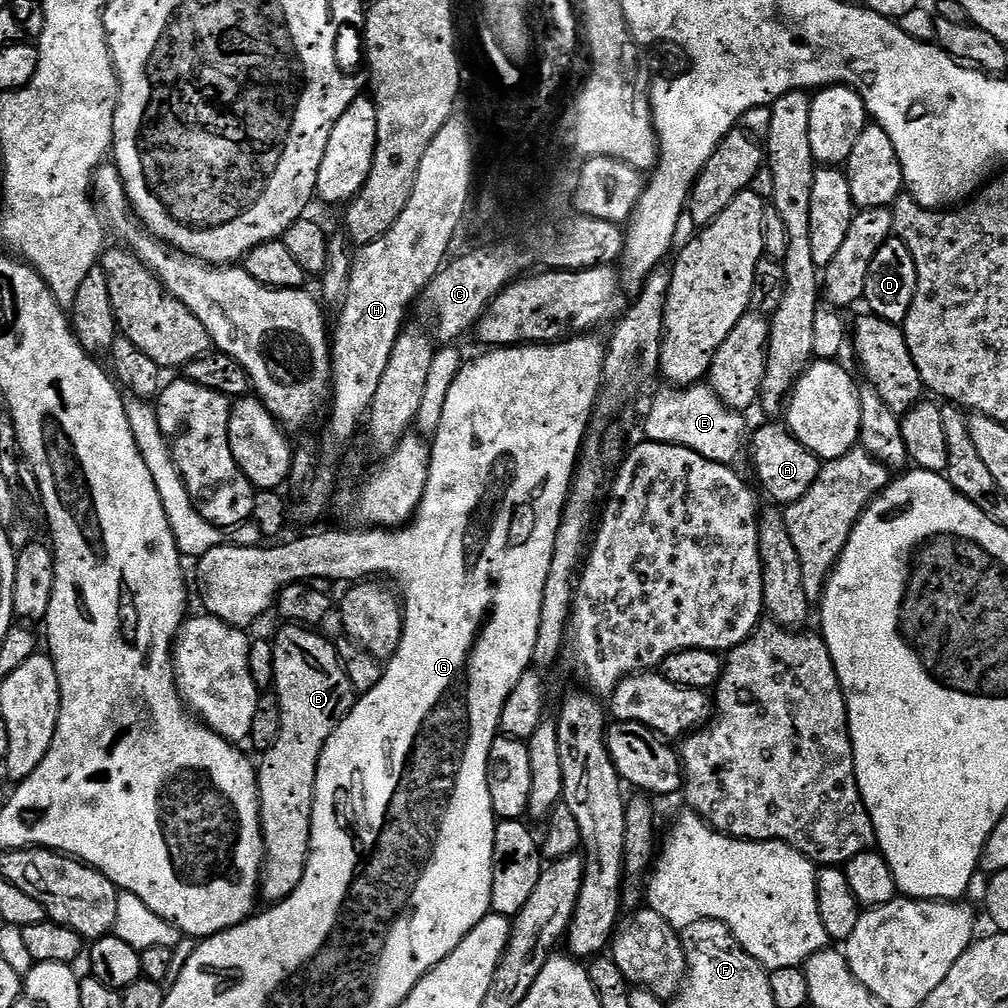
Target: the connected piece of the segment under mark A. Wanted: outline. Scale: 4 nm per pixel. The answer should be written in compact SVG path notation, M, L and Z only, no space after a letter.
M764 422L768 424L764 424L761 426L760 429L757 430L756 433L753 434L751 433L750 436L750 442L752 438L752 464L754 467L756 467L756 476L758 479L760 479L760 484L762 487L765 488L766 491L768 491L768 496L772 500L777 500L778 503L777 505L780 506L787 506L790 504L793 504L794 502L798 502L798 498L802 498L805 496L806 493L810 490L810 486L814 486L814 482L818 478L818 474L820 473L821 467L822 467L822 461L820 457L815 456L813 452L810 450L806 450L806 446L802 446L802 442L798 442L798 438L794 438L792 436L792 432L789 430L787 423L784 422Z

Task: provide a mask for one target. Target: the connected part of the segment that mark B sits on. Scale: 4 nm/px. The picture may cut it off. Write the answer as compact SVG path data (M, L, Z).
M288 622L283 625L285 628L277 634L276 638L271 641L273 648L273 674L275 676L274 694L280 700L282 706L282 730L278 734L278 742L274 742L271 750L263 753L262 759L259 761L258 771L256 774L256 785L260 791L260 825L262 826L262 834L264 835L264 869L260 872L260 891L259 895L268 899L268 902L279 902L289 896L290 893L298 886L298 882L302 882L302 874L304 867L308 861L308 854L312 847L312 799L314 798L314 790L316 789L316 767L320 761L320 756L324 752L326 742L330 738L330 734L334 734L337 728L345 718L352 712L352 707L356 705L358 693L352 687L352 679L348 677L345 665L342 663L342 656L336 653L336 648L324 636L319 636L319 631L313 630L307 626L301 626L295 622Z

